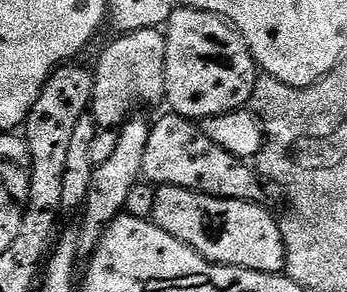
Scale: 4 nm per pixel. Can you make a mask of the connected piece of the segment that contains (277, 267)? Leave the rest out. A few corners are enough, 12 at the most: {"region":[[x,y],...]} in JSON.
{"region":[[160,186],[150,218],[210,263],[280,274],[262,202]]}

